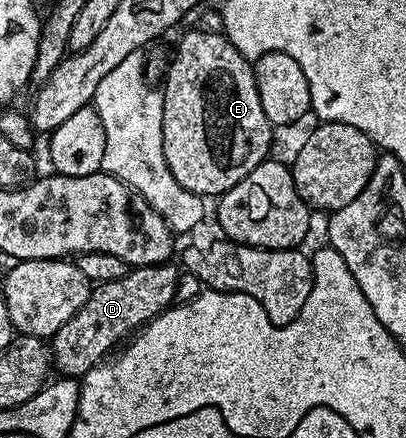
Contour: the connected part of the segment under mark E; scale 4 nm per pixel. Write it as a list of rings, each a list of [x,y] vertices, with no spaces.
[[[195,28],[192,32],[187,32],[179,40],[179,45],[175,48],[175,53],[171,56],[171,65],[165,68],[165,79],[167,81],[161,84],[161,91],[164,98],[164,156],[165,162],[168,163],[169,170],[172,171],[173,178],[177,180],[185,188],[185,190],[202,196],[204,198],[218,198],[227,192],[233,186],[237,186],[237,182],[241,182],[241,178],[245,178],[245,174],[253,171],[261,161],[268,159],[271,150],[272,141],[272,124],[265,116],[265,111],[261,108],[261,99],[257,90],[257,82],[255,81],[255,69],[252,61],[245,57],[227,41],[226,35],[222,31],[206,32],[203,28]]]

